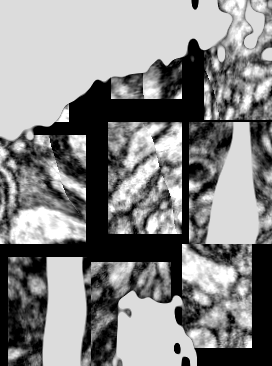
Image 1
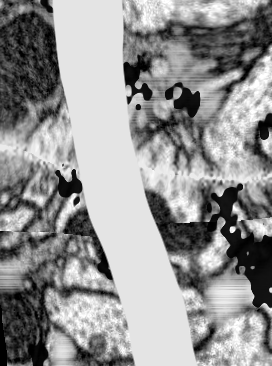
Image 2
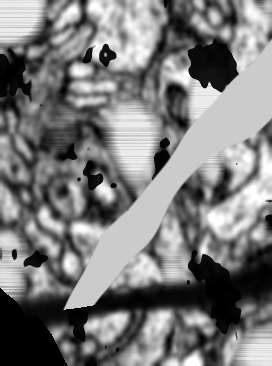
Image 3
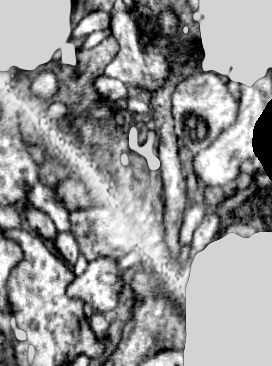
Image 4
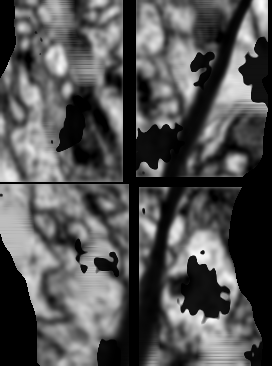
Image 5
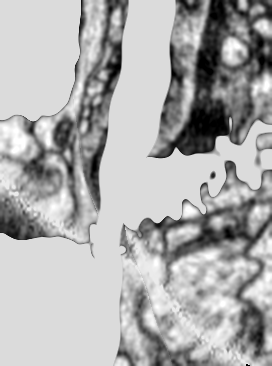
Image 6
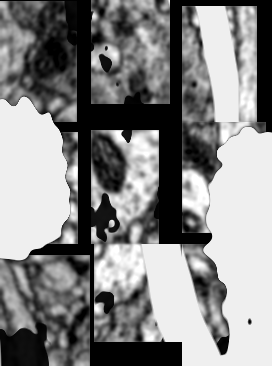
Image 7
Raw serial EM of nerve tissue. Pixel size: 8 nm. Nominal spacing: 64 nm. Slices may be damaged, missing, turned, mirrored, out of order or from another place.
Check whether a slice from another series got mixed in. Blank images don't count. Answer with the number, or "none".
2

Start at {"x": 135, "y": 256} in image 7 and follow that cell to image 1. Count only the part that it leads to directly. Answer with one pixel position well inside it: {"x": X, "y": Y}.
{"x": 176, "y": 146}

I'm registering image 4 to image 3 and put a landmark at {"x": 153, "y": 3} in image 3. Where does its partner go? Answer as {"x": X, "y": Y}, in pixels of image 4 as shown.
{"x": 173, "y": 43}

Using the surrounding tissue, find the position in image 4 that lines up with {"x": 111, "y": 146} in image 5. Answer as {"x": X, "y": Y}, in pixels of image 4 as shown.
{"x": 109, "y": 165}

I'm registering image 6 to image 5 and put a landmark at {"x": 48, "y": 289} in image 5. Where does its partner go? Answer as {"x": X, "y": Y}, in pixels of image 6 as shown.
{"x": 260, "y": 274}

